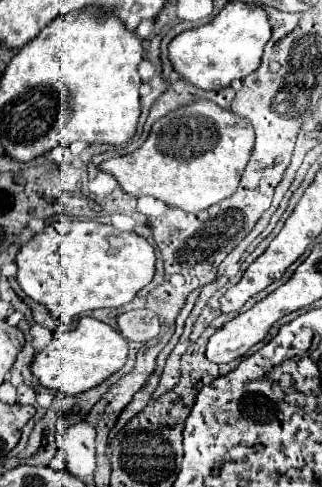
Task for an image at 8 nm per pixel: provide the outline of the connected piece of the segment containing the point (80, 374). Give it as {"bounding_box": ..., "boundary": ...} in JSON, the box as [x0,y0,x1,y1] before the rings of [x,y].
{"bounding_box":[30,318,128,396],"boundary":[[[80,318],[78,326],[74,328],[62,324],[58,326],[50,344],[34,356],[30,370],[42,386],[54,388],[68,396],[76,396],[98,386],[108,376],[118,372],[126,364],[126,356],[128,342],[124,340],[122,334],[118,334],[112,326],[96,318]]]}

